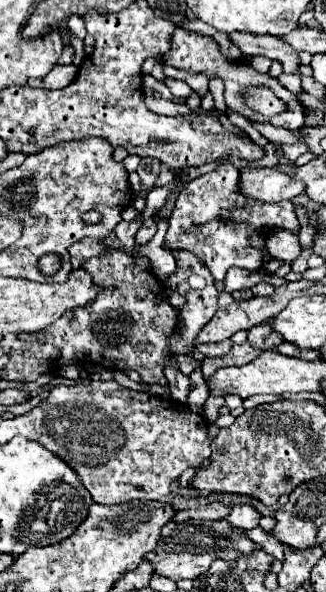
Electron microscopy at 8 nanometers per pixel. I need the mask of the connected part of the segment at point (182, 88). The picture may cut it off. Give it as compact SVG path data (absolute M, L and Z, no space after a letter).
M167 77L165 85L169 88L175 97L188 98L192 92L192 88L184 81Z

